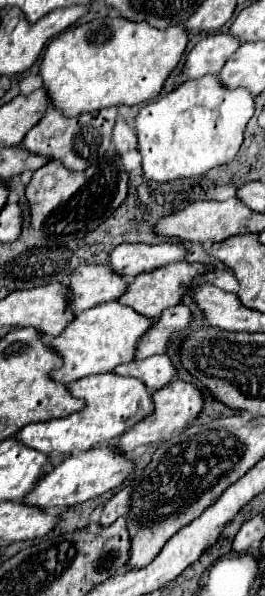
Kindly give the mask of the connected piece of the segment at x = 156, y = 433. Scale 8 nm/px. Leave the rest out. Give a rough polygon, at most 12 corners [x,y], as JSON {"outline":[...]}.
{"outline":[[187,381],[153,393],[155,413],[129,429],[117,449],[161,443],[203,411]]}

